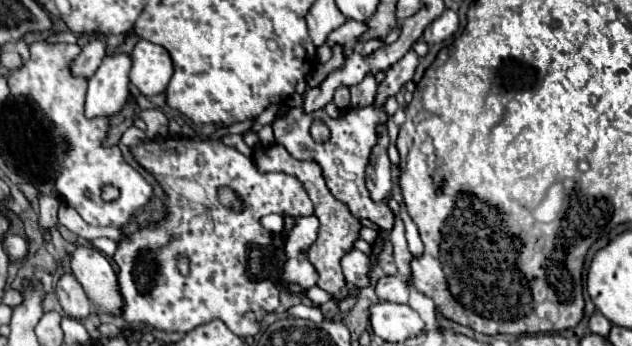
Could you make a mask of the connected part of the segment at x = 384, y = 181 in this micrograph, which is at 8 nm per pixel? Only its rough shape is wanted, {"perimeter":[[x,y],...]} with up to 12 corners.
{"perimeter":[[387,127],[367,167],[367,189],[373,201],[391,191]]}

